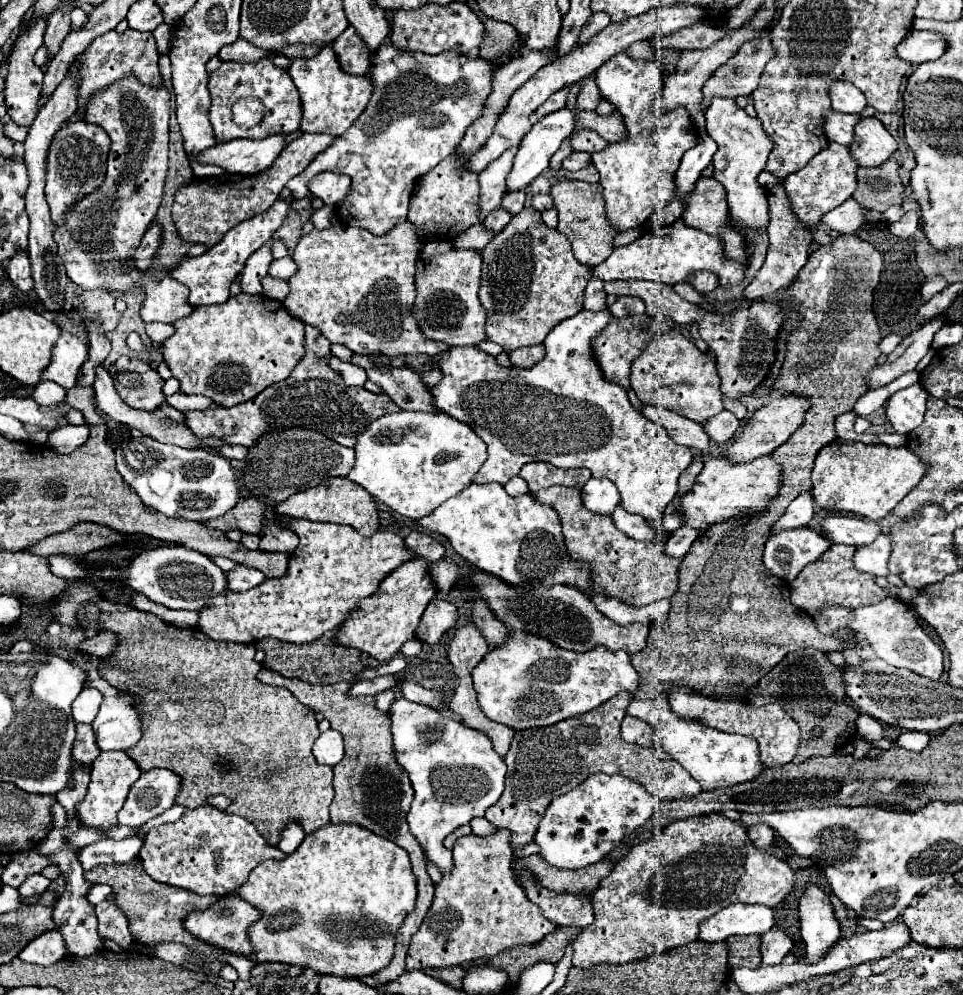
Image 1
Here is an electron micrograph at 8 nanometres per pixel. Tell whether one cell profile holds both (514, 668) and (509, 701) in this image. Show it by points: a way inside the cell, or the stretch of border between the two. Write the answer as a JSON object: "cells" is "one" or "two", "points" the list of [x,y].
{"cells":"one","points":[[509,683]]}

